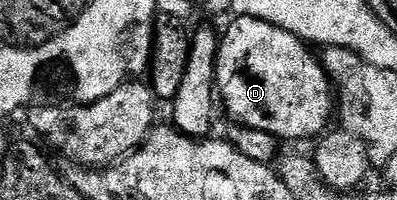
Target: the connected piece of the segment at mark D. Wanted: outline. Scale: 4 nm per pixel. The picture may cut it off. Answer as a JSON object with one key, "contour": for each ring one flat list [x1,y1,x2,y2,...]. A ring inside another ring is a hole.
{"contour":[[235,16,233,20,234,22,227,27,226,33,224,29,224,32,220,37,220,44,218,47,218,72,216,74,216,89,220,94,221,104,222,101,226,104,227,111,234,116,233,120,239,125,247,125,250,129,259,129,265,133,270,133,273,137,277,137,283,142,298,141,301,137,315,136,314,138,317,138,319,135,325,134,328,129,326,124,329,123,330,117,332,121,332,114,336,109,336,97,332,92,332,82,330,80,330,76,326,74,325,69,322,68,321,60,319,60,317,56,313,57,313,55,309,53,311,50,308,48,307,42,299,41,296,35,292,35,288,31,284,31,280,27,276,27,267,21,240,16]]}

